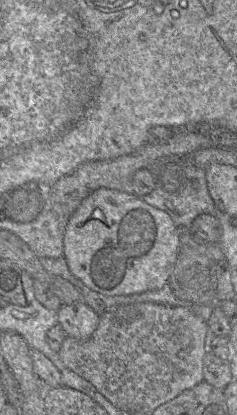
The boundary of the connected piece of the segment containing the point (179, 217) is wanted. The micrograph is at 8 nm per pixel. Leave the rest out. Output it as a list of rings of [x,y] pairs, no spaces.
[[[166,156],[159,158],[156,161],[149,162],[148,170],[153,174],[155,187],[151,193],[142,197],[143,201],[166,212],[178,228],[190,230],[194,219],[200,214],[214,215],[214,201],[208,191],[205,170],[194,165],[188,156]]]

